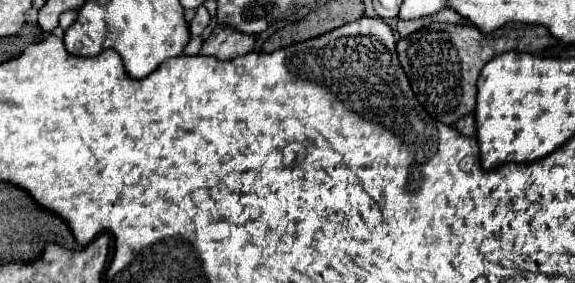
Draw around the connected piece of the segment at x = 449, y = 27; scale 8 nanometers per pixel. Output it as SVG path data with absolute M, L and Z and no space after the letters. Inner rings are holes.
M431 24L431 26L425 26L421 30L417 30L415 34L407 36L407 38L401 38L397 42L397 52L399 52L399 62L411 82L411 88L417 96L417 100L423 104L423 108L439 122L447 124L447 126L453 126L461 116L467 116L475 110L475 84L477 84L477 78L479 78L479 72L481 68L497 54L501 52L509 52L509 50L523 50L527 54L539 54L543 52L545 48L549 48L551 44L555 42L555 38L541 26L529 26L529 38L515 38L515 32L513 32L513 38L507 38L507 36L497 36L497 34L489 34L489 36L483 36L477 28L473 28L471 24Z

